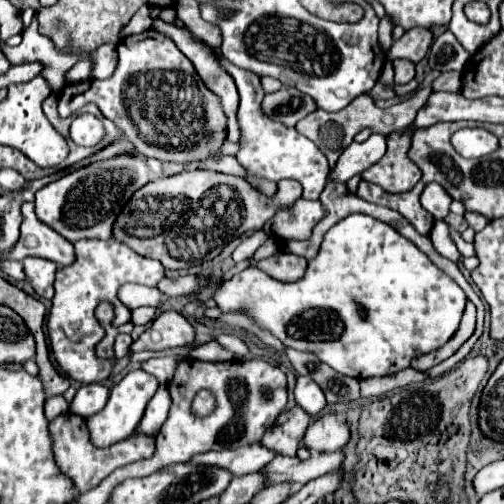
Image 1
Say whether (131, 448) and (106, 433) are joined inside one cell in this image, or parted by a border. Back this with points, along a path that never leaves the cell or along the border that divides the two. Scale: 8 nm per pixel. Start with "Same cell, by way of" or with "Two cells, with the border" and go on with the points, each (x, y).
Two cells, with the border (86, 419), (90, 439), (99, 448), (113, 446), (113, 444), (117, 444), (121, 440), (126, 440), (137, 431)

